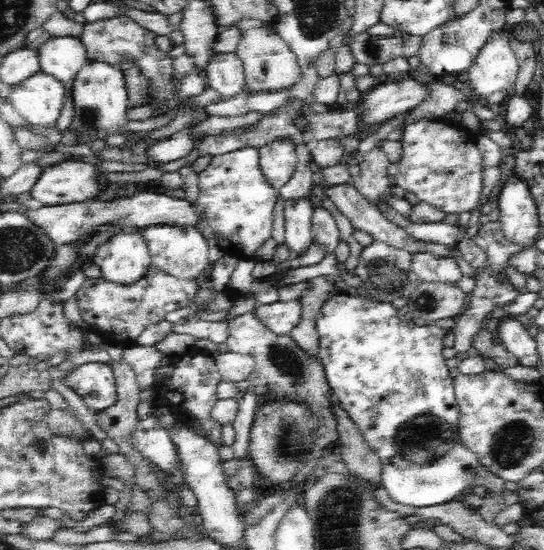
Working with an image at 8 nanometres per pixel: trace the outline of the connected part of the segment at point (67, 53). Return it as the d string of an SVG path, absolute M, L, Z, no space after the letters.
M53 36L36 49L40 73L55 78L65 87L65 104L57 123L61 134L72 130L75 118L73 86L77 74L86 66L85 46L78 37Z

